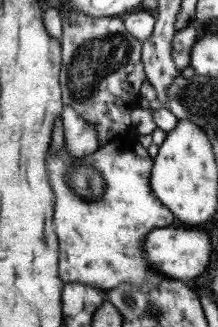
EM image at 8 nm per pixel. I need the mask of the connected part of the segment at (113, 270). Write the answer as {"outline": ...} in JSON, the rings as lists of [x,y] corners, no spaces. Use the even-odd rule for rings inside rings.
{"outline":[[[128,131],[123,136],[128,137],[129,142],[122,142],[122,136],[118,136],[103,148],[100,147],[95,155],[88,159],[72,160],[66,150],[66,143],[58,155],[57,150],[49,151],[48,169],[56,194],[55,225],[60,239],[60,277],[64,279],[64,284],[82,282],[87,286],[97,286],[101,290],[113,290],[124,282],[148,282],[156,286],[165,277],[153,270],[146,261],[143,240],[153,229],[176,225],[176,215],[152,193],[149,184],[151,158],[147,156],[147,149],[137,144],[133,132]]]}

